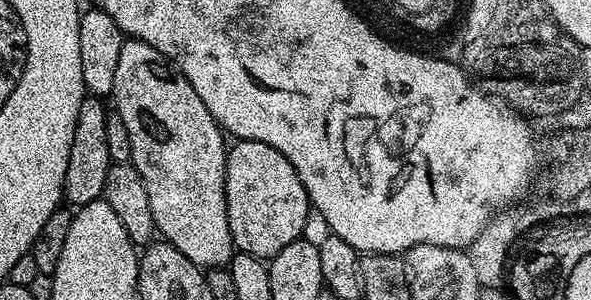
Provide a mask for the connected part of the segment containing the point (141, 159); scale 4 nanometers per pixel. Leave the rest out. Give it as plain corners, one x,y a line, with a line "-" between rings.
133,38
123,39
120,59
116,65
116,82
112,101
118,107
117,119
128,130
130,163
140,174
144,190
148,190
148,202
152,206
155,229
165,243
176,246
188,262
209,270
229,265
234,255
234,239
228,226
226,209
226,154
228,140
218,123
208,114
208,106
200,102
200,94
192,90
192,82
174,67
160,50
148,46
148,42

